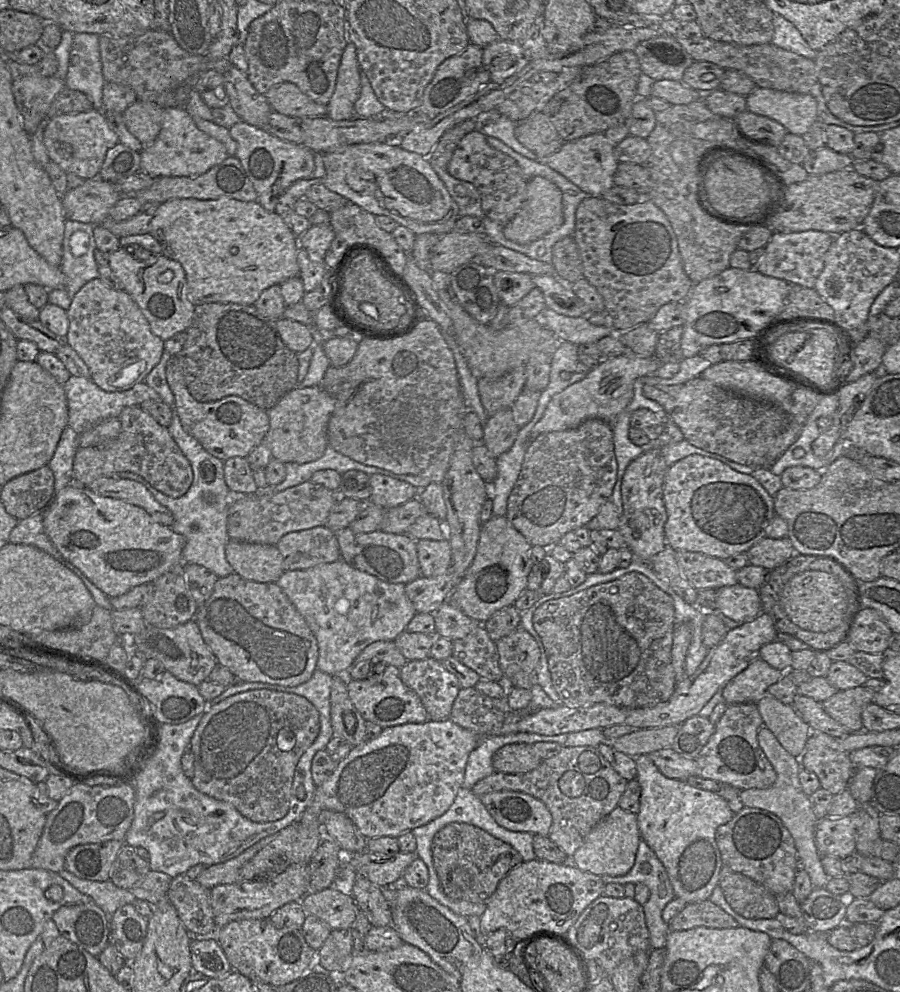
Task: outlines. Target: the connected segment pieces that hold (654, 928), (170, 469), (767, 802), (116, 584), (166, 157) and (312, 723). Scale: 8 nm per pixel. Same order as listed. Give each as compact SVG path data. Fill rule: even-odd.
M641 839L636 854L636 859L630 871L622 876L600 876L605 885L607 884L620 884L626 885L628 883L643 883L649 889L649 898L643 905L646 926L649 931L649 943L651 949L664 948L666 946L667 935L670 931L669 923L666 923L662 918L662 911L665 906L673 900L676 896L662 862L658 859L656 854L648 846L648 844Z
M141 406L124 408L117 418L121 423L120 433L109 443L102 444L100 447L113 466L114 474L132 472L167 496L173 498L183 496L192 485L193 470L168 428L160 425Z
M765 726L758 731L758 742L773 766L777 779L769 788L741 790L740 799L744 806L771 812L783 822L794 840L799 867L802 867L808 873L814 888L825 887L830 877L822 866L822 856L815 843L815 830L819 821L816 819L809 797L804 793L799 781L799 772L802 768L800 759L796 759L787 752L774 734Z
M73 468L71 483L60 490L57 494L55 494L50 503L45 508L43 527L46 535L55 545L57 550L63 555L63 557L70 563L72 563L76 568L78 568L86 576L87 579L89 579L109 598L121 596L136 586L148 582L153 582L161 575L173 569L175 566L179 566L183 563L182 551L185 542L184 538L180 534L174 532L171 527L156 522L143 508L129 504L119 499L101 496L90 490L86 486L82 485L81 483L77 482L73 478Z
M184 107L163 108L163 121L158 136L140 151L140 172L152 178L198 176L227 157L224 145L199 130Z
M269 689L248 690L232 695L207 707L194 731L189 745L189 750L194 755L192 784L201 793L230 803L253 822L278 821L289 811L297 764L317 738L319 731L318 710L301 695Z

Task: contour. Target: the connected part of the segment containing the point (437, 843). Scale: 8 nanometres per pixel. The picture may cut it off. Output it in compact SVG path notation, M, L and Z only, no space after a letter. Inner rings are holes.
M453 822L440 829L432 841L432 860L443 893L454 901L487 904L499 882L523 862L510 844L467 823Z

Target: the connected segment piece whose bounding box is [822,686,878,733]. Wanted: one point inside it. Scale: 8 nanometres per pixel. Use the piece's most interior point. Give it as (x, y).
(845, 707)

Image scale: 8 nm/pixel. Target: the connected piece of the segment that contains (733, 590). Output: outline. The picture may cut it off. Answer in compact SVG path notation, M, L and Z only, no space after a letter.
M739 583L717 589L717 612L738 624L743 624L762 613L758 589Z

